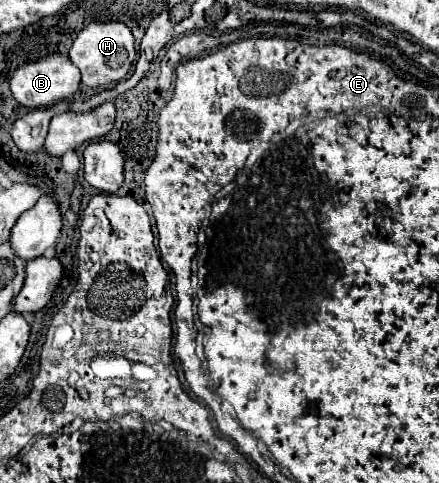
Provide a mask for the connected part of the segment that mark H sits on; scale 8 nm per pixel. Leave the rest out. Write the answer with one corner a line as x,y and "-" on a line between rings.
118,21
110,23
90,23
86,29
82,29
70,47
70,61
80,69
82,73
82,85
86,87
102,87
108,83
122,81
132,63
136,59
134,49
134,35
132,31

